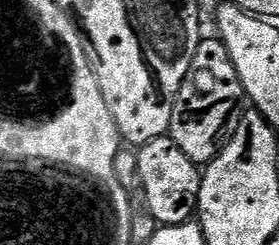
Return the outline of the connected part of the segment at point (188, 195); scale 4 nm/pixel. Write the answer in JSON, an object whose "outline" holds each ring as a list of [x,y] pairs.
{"outline":[[[166,135],[151,143],[140,146],[136,150],[138,169],[136,180],[141,181],[141,189],[145,192],[143,204],[149,209],[154,222],[158,226],[181,225],[185,221],[194,220],[197,212],[197,200],[201,190],[202,170]]]}

